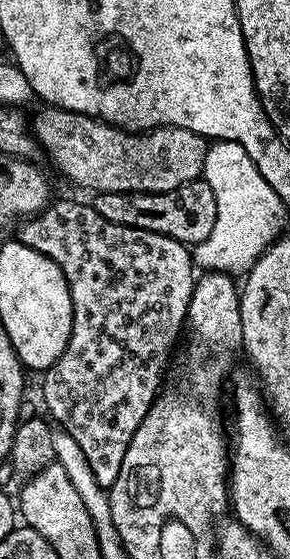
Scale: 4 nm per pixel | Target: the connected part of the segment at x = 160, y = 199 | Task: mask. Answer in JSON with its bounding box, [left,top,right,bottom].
[92,177,216,245]

